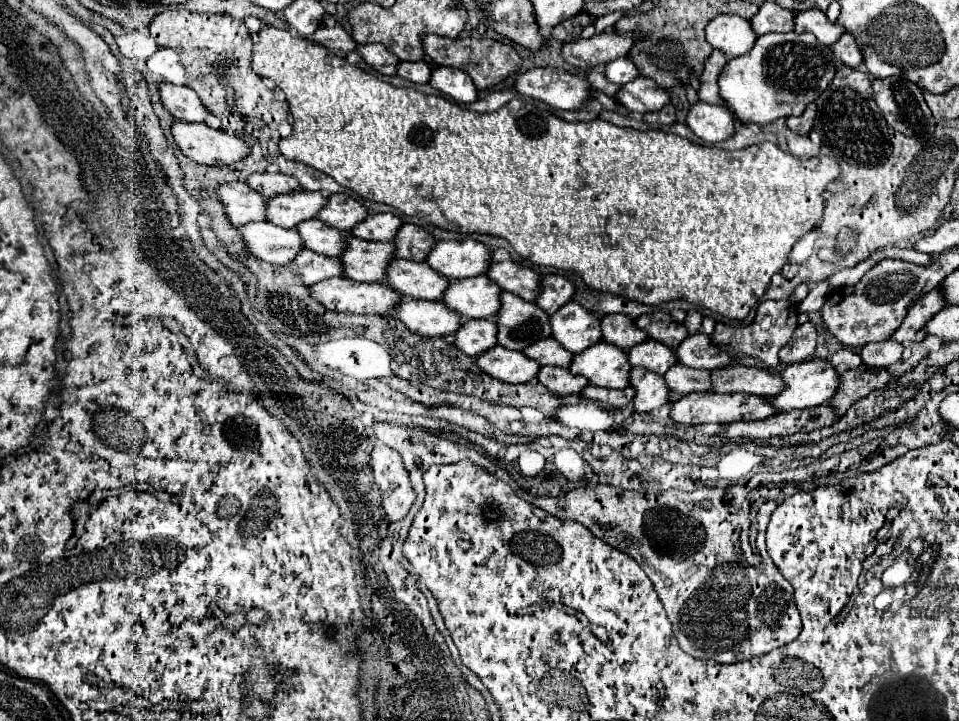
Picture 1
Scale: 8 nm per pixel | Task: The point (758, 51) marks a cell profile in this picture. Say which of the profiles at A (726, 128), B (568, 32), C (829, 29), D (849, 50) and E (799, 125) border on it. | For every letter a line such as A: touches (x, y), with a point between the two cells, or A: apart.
A: touches (730, 112)
B: apart
C: touches (813, 35)
D: touches (831, 54)
E: touches (802, 113)

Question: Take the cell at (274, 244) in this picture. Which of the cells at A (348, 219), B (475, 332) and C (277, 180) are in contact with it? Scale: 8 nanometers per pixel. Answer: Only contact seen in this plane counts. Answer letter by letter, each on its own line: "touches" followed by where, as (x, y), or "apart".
A: apart
B: apart
C: apart

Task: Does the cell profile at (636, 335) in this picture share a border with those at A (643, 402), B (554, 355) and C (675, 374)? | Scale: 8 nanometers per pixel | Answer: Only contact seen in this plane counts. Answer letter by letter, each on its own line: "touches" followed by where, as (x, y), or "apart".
A: apart
B: apart
C: apart

